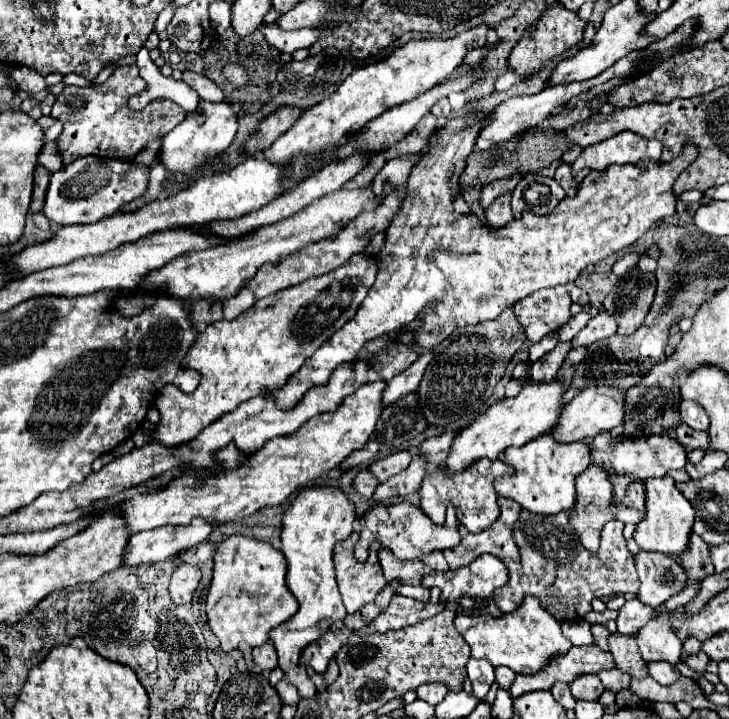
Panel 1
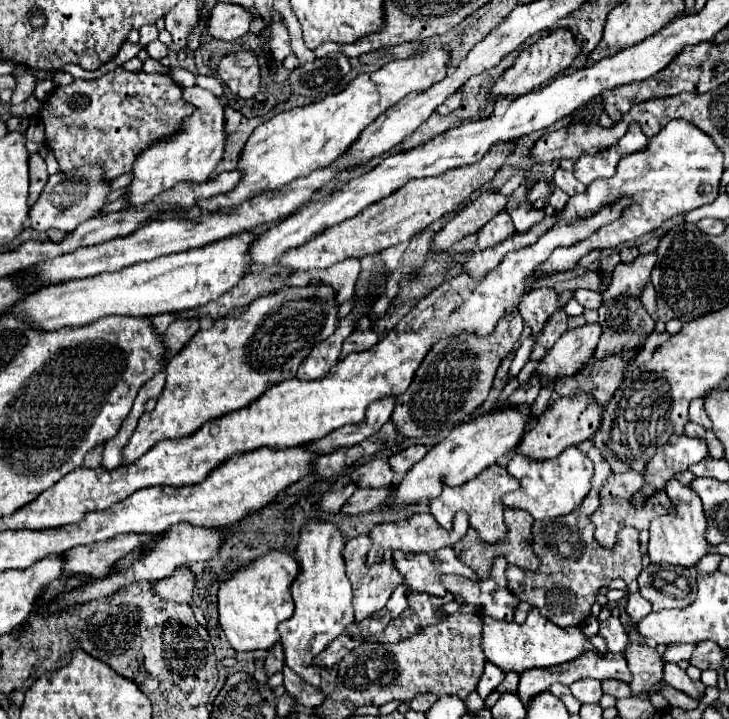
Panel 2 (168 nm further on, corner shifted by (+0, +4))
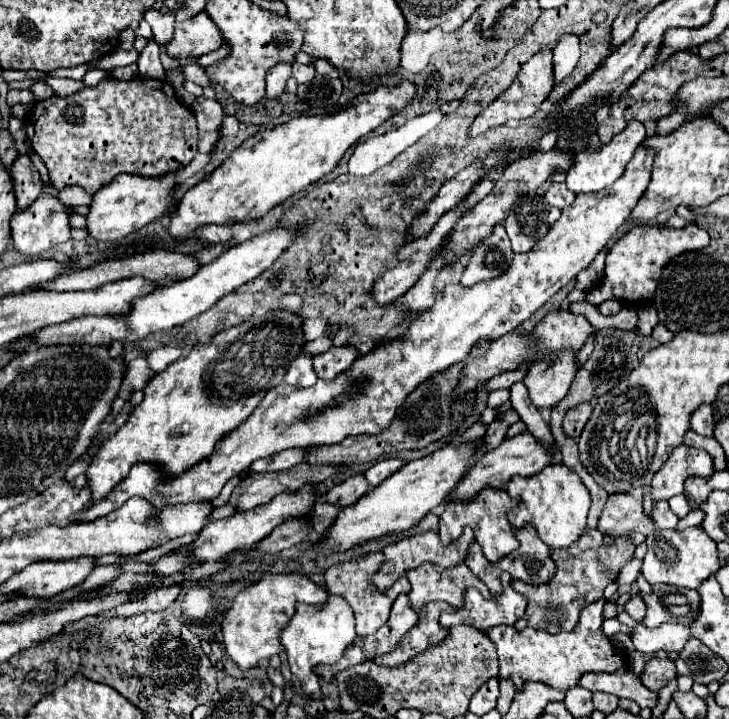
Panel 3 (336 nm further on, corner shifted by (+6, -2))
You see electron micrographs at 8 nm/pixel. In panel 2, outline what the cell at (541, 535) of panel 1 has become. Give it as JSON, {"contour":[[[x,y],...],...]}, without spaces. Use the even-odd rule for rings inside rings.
{"contour":[[[586,496],[584,504],[562,518],[534,522],[532,536],[534,536],[534,552],[540,556],[542,564],[536,572],[522,570],[518,566],[508,566],[508,588],[520,598],[522,606],[530,610],[538,608],[542,616],[550,622],[566,628],[566,626],[580,626],[590,618],[590,608],[596,602],[596,596],[602,586],[608,586],[612,580],[622,578],[628,586],[628,594],[638,592],[638,574],[642,570],[642,552],[636,528],[626,528],[626,538],[622,538],[614,548],[606,550],[594,540],[594,524],[590,522],[590,514],[596,510],[598,498]],[[546,532],[546,544],[544,544]]]}

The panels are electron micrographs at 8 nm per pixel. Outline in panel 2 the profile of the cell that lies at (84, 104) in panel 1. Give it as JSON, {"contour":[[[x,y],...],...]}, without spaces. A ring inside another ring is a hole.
{"contour":[[[116,68],[96,80],[76,78],[68,86],[56,86],[42,104],[40,120],[44,124],[46,146],[54,152],[62,172],[72,172],[72,168],[96,162],[104,168],[104,180],[114,180],[132,170],[132,162],[144,152],[144,148],[176,134],[184,118],[192,116],[194,110],[192,104],[184,102],[182,88],[168,74],[126,72],[124,68]]]}

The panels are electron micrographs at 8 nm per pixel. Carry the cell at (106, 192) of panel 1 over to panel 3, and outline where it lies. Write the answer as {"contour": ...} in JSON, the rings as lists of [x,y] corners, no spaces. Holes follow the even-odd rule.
{"contour":[[[40,194],[32,206],[28,206],[26,210],[18,210],[12,218],[12,244],[18,252],[22,252],[24,256],[36,256],[44,250],[50,250],[62,242],[66,242],[70,238],[70,218],[76,212],[66,206],[64,202],[60,202],[56,196],[52,194]]]}

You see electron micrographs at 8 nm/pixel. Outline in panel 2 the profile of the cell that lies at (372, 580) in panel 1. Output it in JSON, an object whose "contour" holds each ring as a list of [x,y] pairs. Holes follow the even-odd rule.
{"contour":[[[358,536],[358,538],[350,540],[350,542],[346,542],[344,552],[342,552],[344,564],[346,564],[346,576],[350,578],[352,590],[354,590],[356,622],[366,620],[366,618],[372,618],[374,614],[378,614],[380,610],[384,610],[384,606],[386,606],[390,594],[394,592],[394,588],[404,582],[404,576],[400,576],[400,572],[394,566],[392,552],[388,552],[388,556],[384,558],[382,564],[374,564],[374,566],[368,566],[366,564],[366,554],[368,554],[370,546],[372,546],[372,540],[368,536]]]}

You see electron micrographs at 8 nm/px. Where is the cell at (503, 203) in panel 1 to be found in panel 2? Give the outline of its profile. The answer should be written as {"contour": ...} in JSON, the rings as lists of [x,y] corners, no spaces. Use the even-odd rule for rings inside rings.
{"contour":[[[500,212],[498,216],[494,216],[480,232],[478,232],[478,248],[492,248],[496,244],[500,244],[502,240],[506,240],[508,236],[514,234],[514,224],[512,218],[508,216],[508,212]]]}

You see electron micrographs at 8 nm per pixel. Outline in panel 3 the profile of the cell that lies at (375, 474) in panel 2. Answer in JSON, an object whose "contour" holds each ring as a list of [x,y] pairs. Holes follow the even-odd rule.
{"contour":[[[358,474],[358,476],[352,476],[352,478],[344,480],[342,484],[334,486],[332,490],[328,490],[326,502],[332,502],[332,504],[338,502],[340,506],[352,506],[362,496],[366,496],[370,490],[372,490],[372,486],[368,484],[366,476],[364,474]]]}

